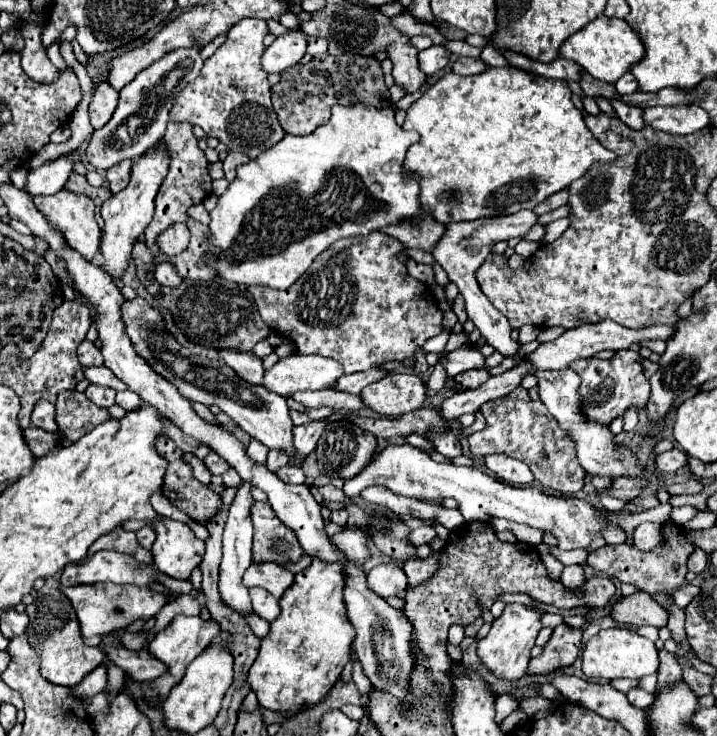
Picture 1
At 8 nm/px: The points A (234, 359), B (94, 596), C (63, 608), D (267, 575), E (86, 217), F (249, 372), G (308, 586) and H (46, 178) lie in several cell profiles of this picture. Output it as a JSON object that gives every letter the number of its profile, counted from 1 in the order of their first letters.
{"A":1,"B":2,"C":3,"D":4,"E":5,"F":1,"G":6,"H":7}

